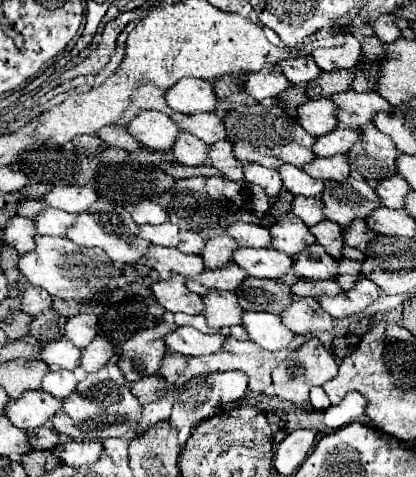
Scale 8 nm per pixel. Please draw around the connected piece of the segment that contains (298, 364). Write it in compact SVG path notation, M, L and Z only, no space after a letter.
M311 339L305 345L301 345L297 351L293 351L275 371L273 371L273 387L275 395L283 401L291 401L297 405L303 405L309 401L309 391L313 387L325 385L329 379L337 375L337 363L329 349L325 349L319 339Z

